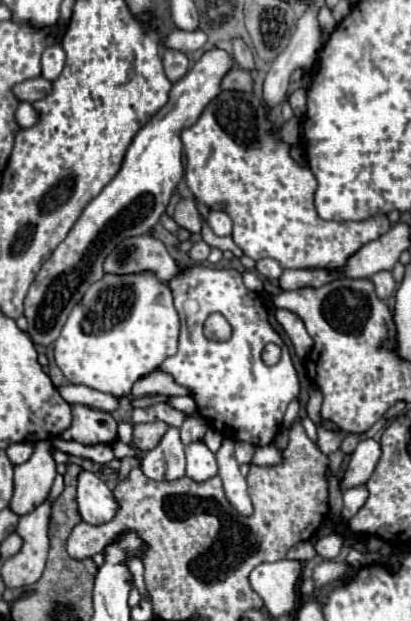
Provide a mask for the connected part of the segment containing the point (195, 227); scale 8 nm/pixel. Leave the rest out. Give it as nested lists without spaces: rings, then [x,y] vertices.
[[[180,199],[180,203],[176,205],[176,211],[174,211],[174,221],[194,235],[200,235],[200,231],[202,231],[202,217],[196,209],[194,199]]]

